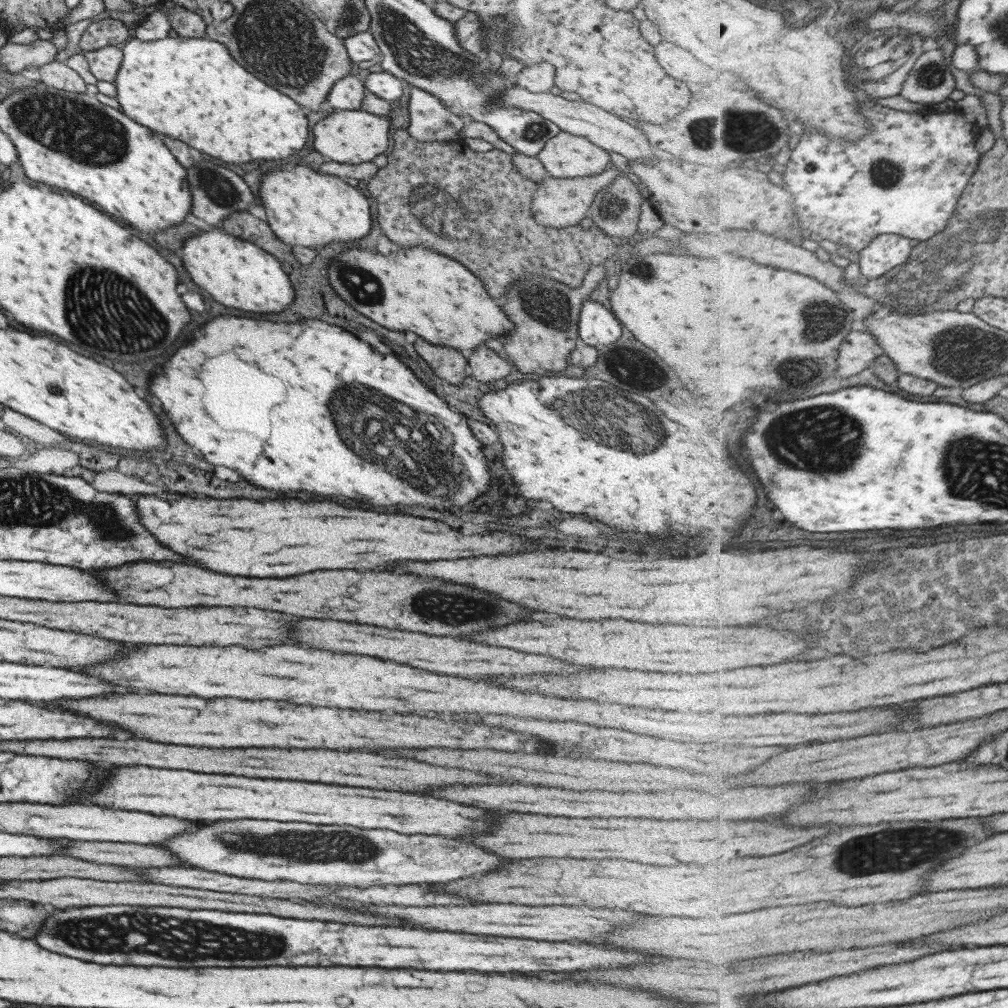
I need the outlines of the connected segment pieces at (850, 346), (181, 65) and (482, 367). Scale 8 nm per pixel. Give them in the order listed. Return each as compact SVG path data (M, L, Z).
M852 331L841 348L840 376L848 378L860 374L869 366L875 365L879 357L885 354L879 338L870 331Z
M208 37L204 38L167 38L161 40L154 40L150 42L130 39L124 42L122 46L123 61L118 71L115 85L117 88L117 99L120 103L120 110L131 118L136 120L138 124L150 128L152 132L158 132L158 134L164 134L164 136L170 136L170 138L176 138L180 142L186 142L188 146L204 152L204 154L210 154L214 158L220 158L224 162L234 162L234 164L242 164L242 162L250 162L250 160L278 160L278 158L288 158L292 156L296 150L302 150L304 144L308 142L308 118L306 114L302 112L302 106L298 106L292 98L280 94L278 90L274 88L268 88L268 84L260 82L258 78L254 78L250 72L246 72L244 68L240 68L240 64L236 64L236 60L232 60L232 55L224 45L209 40Z
M478 348L474 354L466 354L469 362L469 373L472 378L482 383L499 383L504 376L510 374L508 361L502 359L490 348Z

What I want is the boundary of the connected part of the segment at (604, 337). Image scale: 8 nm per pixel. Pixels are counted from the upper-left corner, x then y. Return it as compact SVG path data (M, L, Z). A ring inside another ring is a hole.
M589 298L582 305L577 326L581 343L588 346L608 346L622 336L622 324L613 311Z

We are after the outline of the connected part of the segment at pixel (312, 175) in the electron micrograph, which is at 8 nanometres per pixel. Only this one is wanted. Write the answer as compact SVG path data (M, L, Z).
M296 166L292 170L272 170L262 180L259 198L268 215L267 223L291 247L322 248L332 242L352 242L372 230L368 198L358 187L346 183L345 178L320 176L308 166Z

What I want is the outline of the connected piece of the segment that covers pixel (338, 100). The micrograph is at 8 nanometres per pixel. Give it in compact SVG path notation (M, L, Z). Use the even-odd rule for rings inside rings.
M354 75L345 76L331 88L328 98L328 106L334 112L359 110L361 102L367 90L362 80Z

